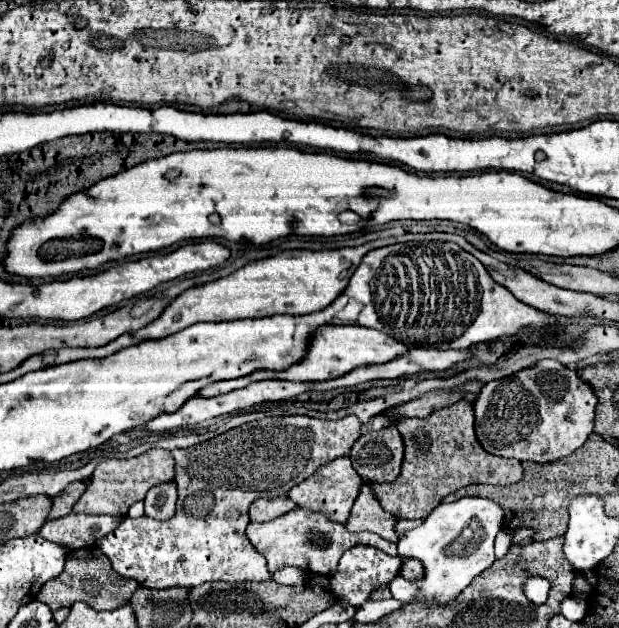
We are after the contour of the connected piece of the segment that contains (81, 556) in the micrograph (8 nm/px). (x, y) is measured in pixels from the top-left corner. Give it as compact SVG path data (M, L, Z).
M93 545L93 547L71 551L65 559L65 571L61 571L57 579L51 579L49 583L45 583L45 587L41 587L41 591L37 593L37 599L49 605L53 611L61 607L71 607L77 601L85 601L97 611L113 611L117 607L123 607L131 599L137 587L139 587L137 581L117 575L109 559L101 553L97 545Z

